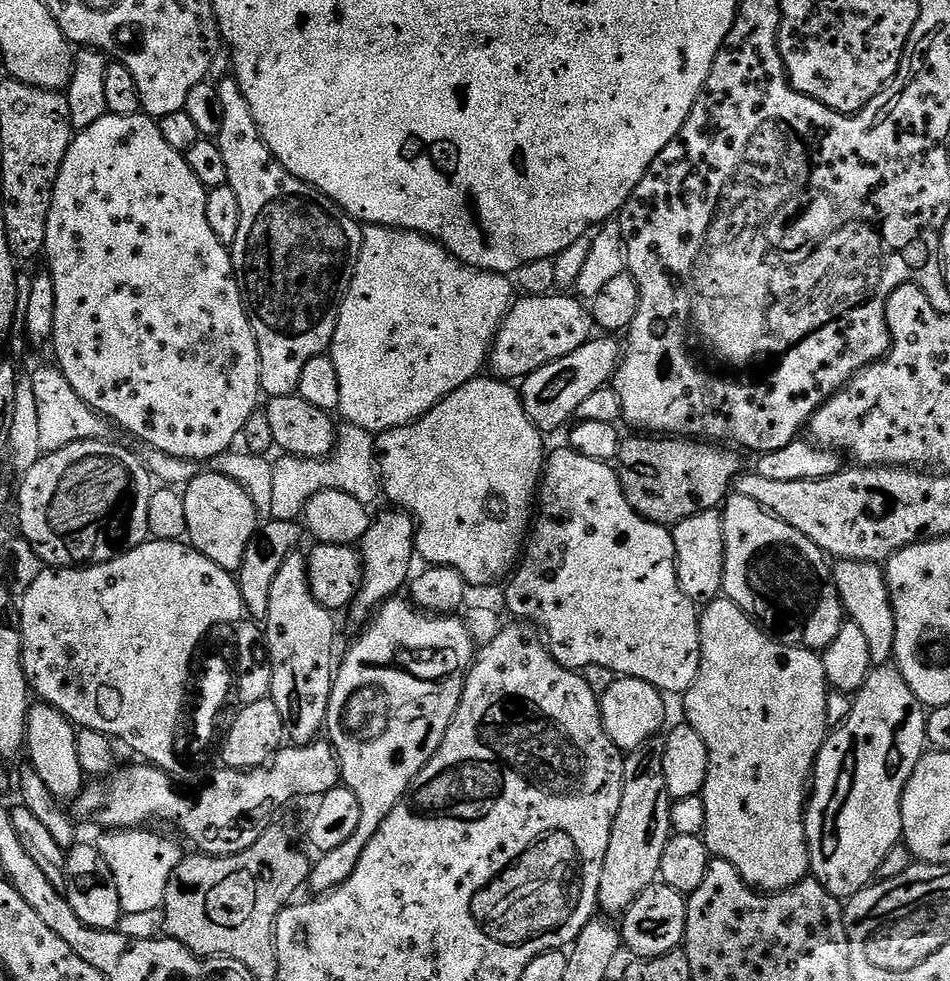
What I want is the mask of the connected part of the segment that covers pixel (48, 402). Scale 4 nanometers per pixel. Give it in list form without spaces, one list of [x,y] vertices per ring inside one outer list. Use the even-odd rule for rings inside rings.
[[[51,367],[40,368],[30,376],[38,406],[38,446],[41,453],[57,452],[83,440],[108,440],[109,421],[77,394],[59,367]]]

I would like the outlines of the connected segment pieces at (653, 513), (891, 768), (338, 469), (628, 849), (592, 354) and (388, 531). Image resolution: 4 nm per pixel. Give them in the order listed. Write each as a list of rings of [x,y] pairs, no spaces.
[[[636,434],[633,440],[625,439],[620,446],[618,457],[618,475],[620,485],[630,502],[630,506],[640,516],[650,522],[675,526],[694,514],[702,514],[719,509],[723,505],[730,489],[741,475],[740,460],[737,453],[723,452],[723,447],[712,442],[701,442],[696,438],[653,438],[648,434]]]
[[[895,663],[877,664],[873,667],[868,680],[860,687],[860,691],[855,693],[852,709],[848,712],[848,717],[844,720],[844,725],[840,729],[833,731],[828,739],[824,741],[822,750],[816,759],[814,769],[814,783],[810,788],[810,799],[806,804],[804,813],[804,833],[808,839],[808,863],[811,875],[830,894],[834,894],[842,902],[851,900],[854,894],[858,894],[869,884],[877,879],[882,858],[894,850],[894,846],[901,843],[904,831],[902,830],[902,794],[909,778],[914,774],[914,766],[924,757],[926,745],[928,744],[928,716],[926,709],[921,704],[920,699],[910,690],[906,678],[902,678],[899,668]]]
[[[341,423],[338,428],[338,439],[334,445],[334,451],[327,458],[318,460],[306,460],[302,456],[281,455],[273,463],[274,470],[274,506],[271,519],[296,520],[304,511],[304,507],[310,502],[310,498],[319,492],[325,492],[328,488],[336,488],[340,492],[350,494],[358,498],[358,502],[369,506],[375,505],[376,499],[381,499],[382,489],[378,475],[378,465],[374,459],[374,440],[366,430],[362,430],[357,424]]]
[[[653,738],[640,748],[631,749],[624,762],[622,806],[614,818],[610,846],[602,866],[599,911],[627,912],[629,906],[651,884],[657,883],[662,862],[662,850],[673,835],[670,810],[673,799],[666,790],[666,774],[662,774],[664,741]]]
[[[608,334],[589,338],[574,354],[566,354],[566,358],[558,358],[524,377],[518,388],[520,401],[540,433],[556,432],[564,423],[567,425],[575,417],[578,406],[615,377],[622,359],[622,344],[616,340],[619,339]]]
[[[403,510],[388,511],[392,512],[384,512],[373,519],[370,530],[366,530],[358,545],[362,565],[360,588],[350,605],[350,612],[356,616],[367,617],[375,613],[384,601],[393,599],[399,593],[396,591],[403,584],[405,587],[409,583],[414,572],[412,560],[416,556],[416,521]]]

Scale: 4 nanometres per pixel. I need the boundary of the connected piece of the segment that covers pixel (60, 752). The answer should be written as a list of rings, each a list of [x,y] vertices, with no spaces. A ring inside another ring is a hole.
[[[36,702],[28,709],[28,738],[26,756],[29,756],[30,767],[38,770],[46,790],[54,794],[61,802],[71,801],[79,796],[86,783],[86,773],[78,758],[78,732],[71,720],[68,720],[56,708],[43,702]]]

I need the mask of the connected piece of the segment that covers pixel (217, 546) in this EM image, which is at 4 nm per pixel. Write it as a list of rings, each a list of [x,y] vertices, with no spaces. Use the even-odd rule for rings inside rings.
[[[207,470],[193,478],[183,489],[183,494],[186,502],[187,543],[222,570],[239,573],[246,546],[250,546],[250,538],[254,538],[258,527],[256,507],[254,502],[250,502],[250,494],[246,494],[238,482]]]

